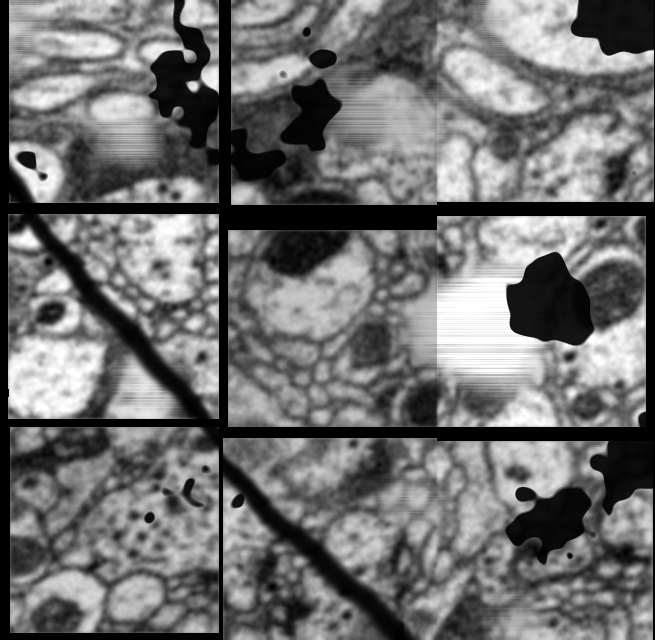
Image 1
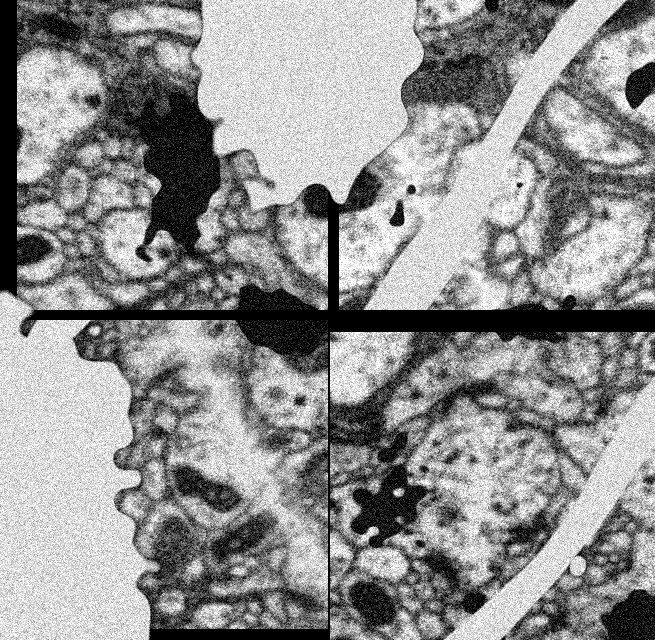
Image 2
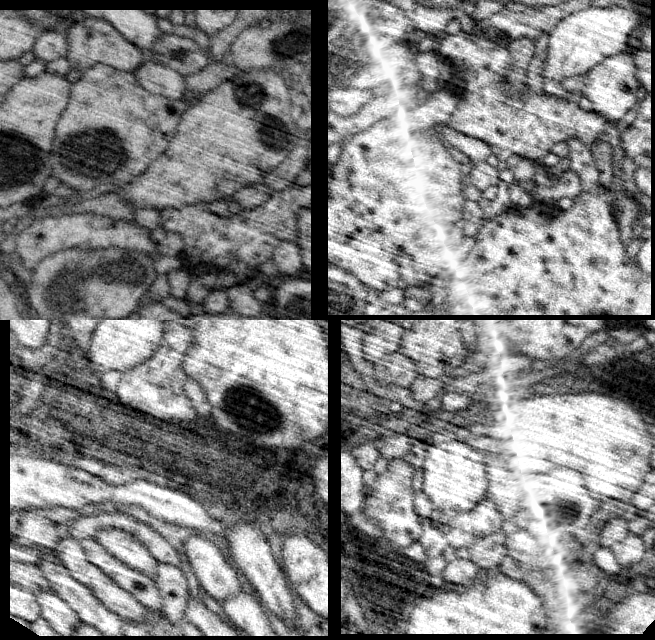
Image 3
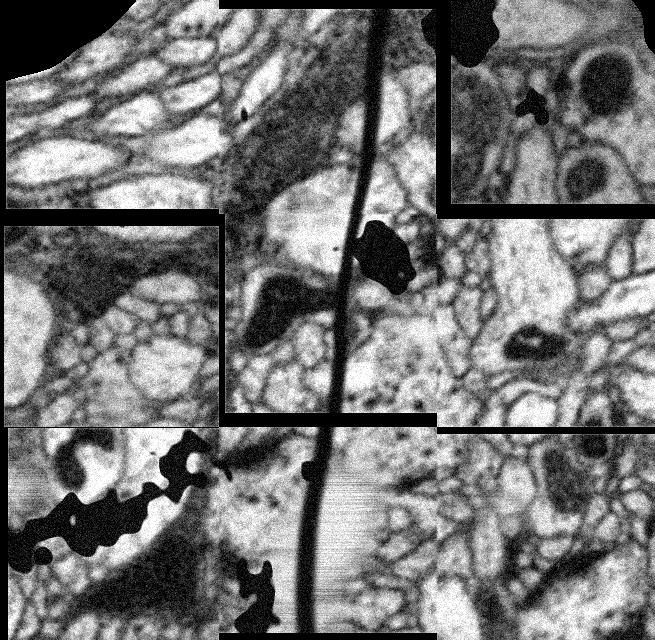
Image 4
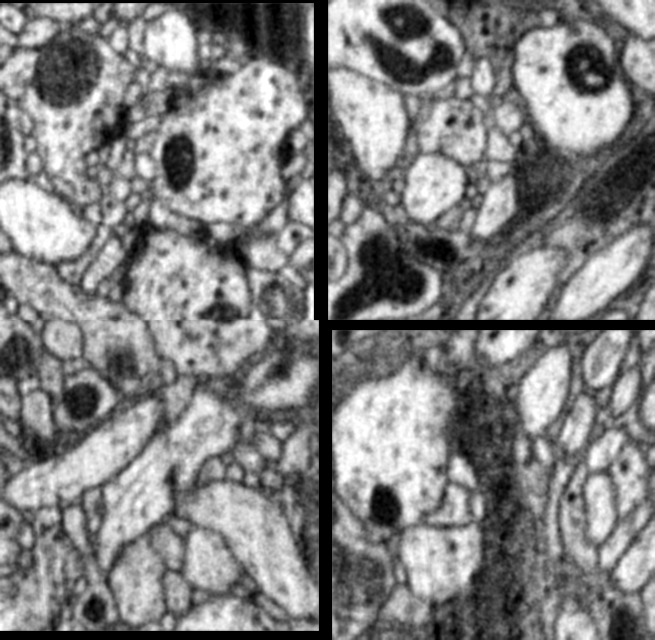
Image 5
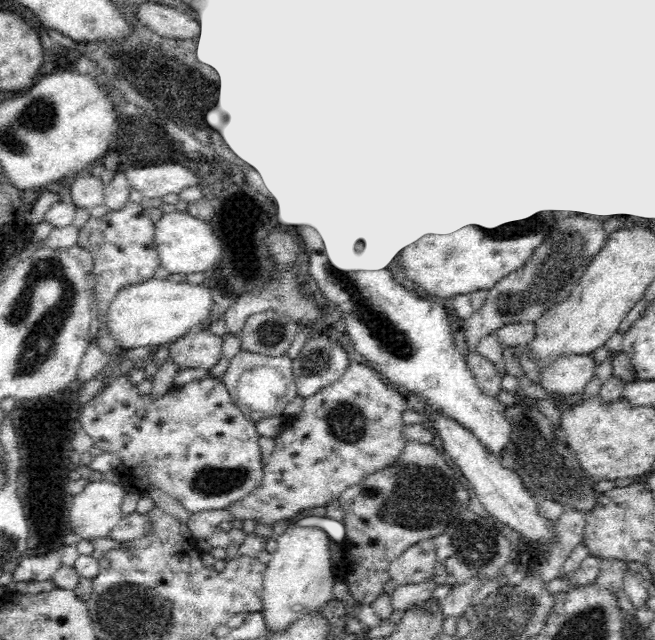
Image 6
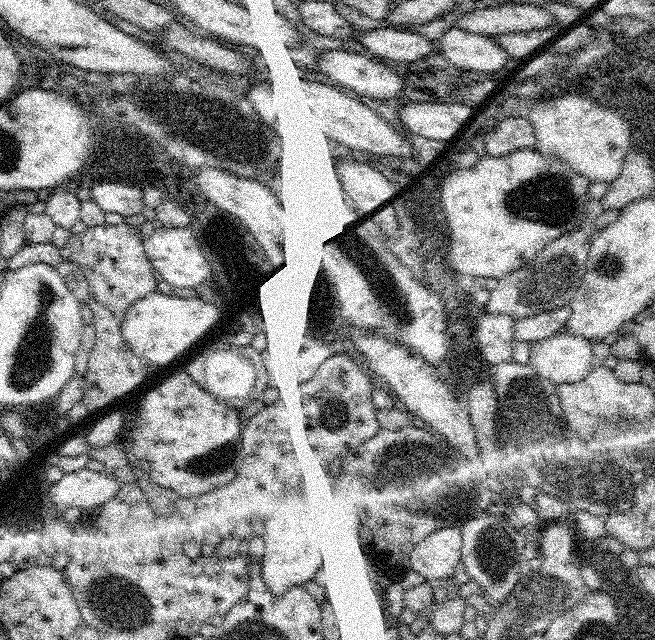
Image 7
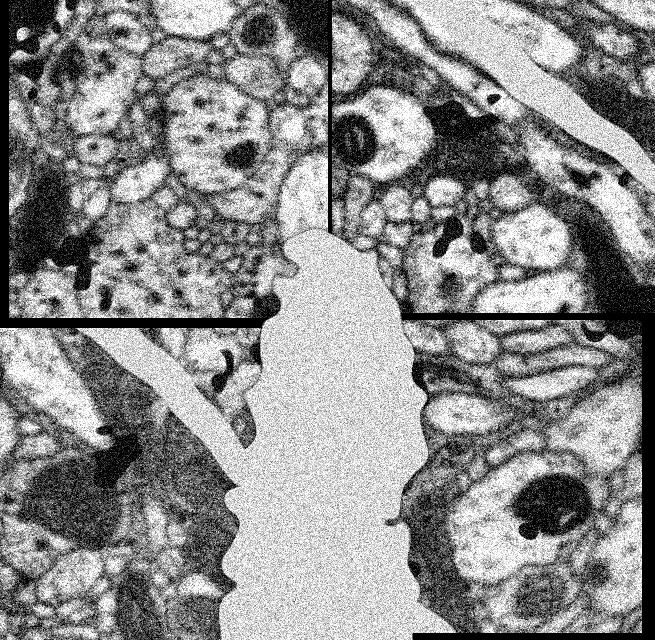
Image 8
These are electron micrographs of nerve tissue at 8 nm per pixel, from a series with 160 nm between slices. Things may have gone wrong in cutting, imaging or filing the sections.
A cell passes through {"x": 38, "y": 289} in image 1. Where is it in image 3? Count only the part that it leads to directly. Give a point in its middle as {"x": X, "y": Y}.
{"x": 521, "y": 547}

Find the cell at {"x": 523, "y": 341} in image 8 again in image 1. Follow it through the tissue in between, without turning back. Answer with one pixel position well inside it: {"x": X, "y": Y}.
{"x": 253, "y": 12}

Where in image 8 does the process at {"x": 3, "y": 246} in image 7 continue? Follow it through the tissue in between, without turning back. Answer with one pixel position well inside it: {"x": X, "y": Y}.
{"x": 360, "y": 192}

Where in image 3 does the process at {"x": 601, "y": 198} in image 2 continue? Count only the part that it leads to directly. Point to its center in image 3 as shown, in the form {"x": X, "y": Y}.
{"x": 42, "y": 237}

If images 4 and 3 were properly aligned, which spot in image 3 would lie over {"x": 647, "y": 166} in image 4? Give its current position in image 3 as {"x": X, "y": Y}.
{"x": 64, "y": 102}

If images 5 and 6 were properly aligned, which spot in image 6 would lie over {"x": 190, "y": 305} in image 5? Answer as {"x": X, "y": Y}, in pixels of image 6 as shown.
{"x": 337, "y": 445}

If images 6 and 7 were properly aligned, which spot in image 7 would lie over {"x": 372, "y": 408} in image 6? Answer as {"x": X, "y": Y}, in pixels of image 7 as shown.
{"x": 359, "y": 395}

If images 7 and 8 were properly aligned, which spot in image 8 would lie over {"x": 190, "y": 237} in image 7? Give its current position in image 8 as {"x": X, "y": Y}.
{"x": 534, "y": 221}

